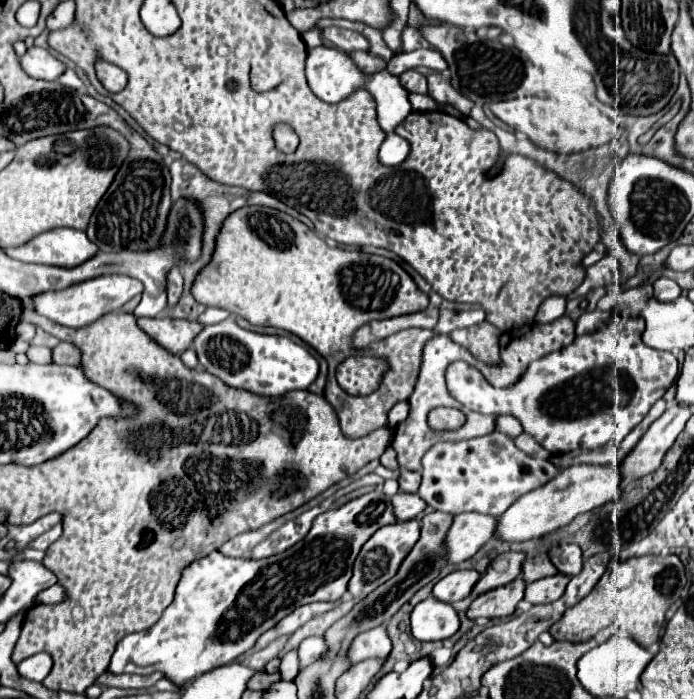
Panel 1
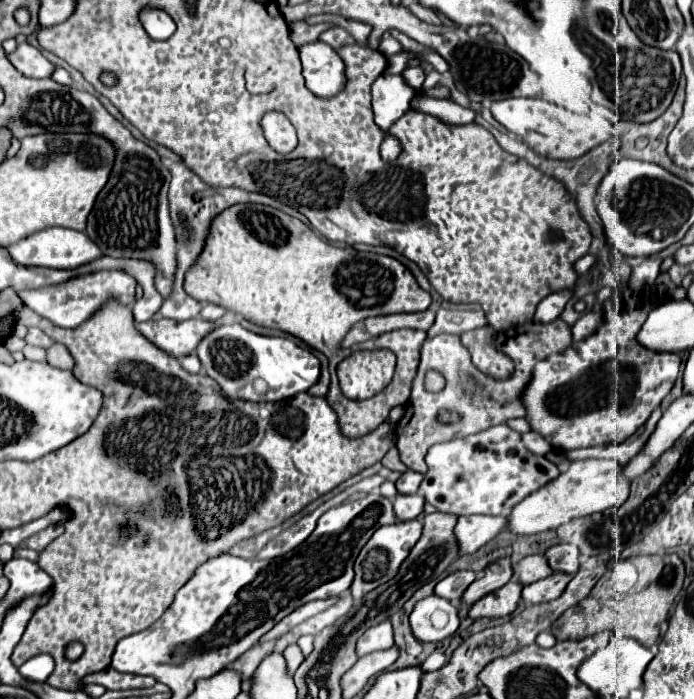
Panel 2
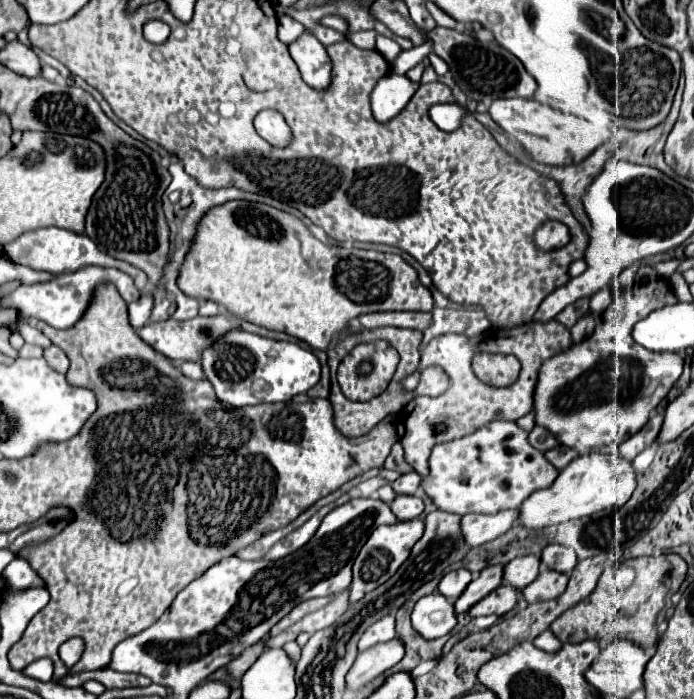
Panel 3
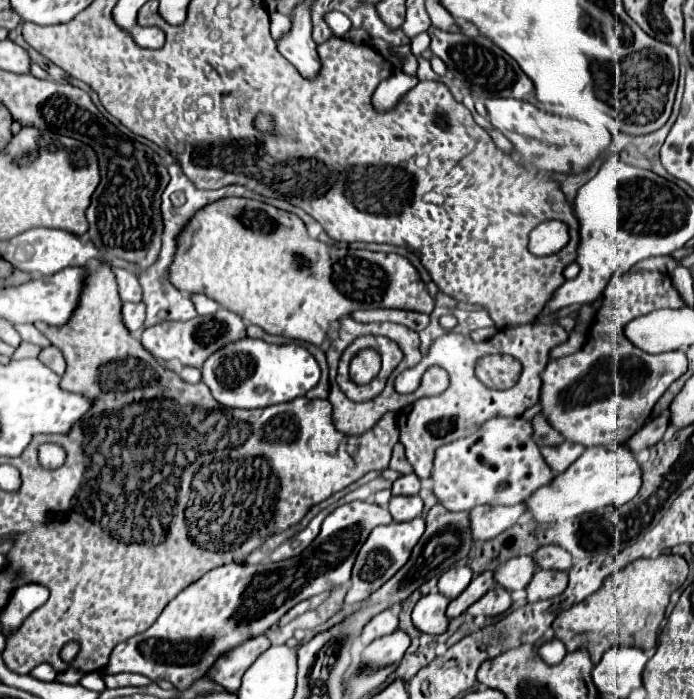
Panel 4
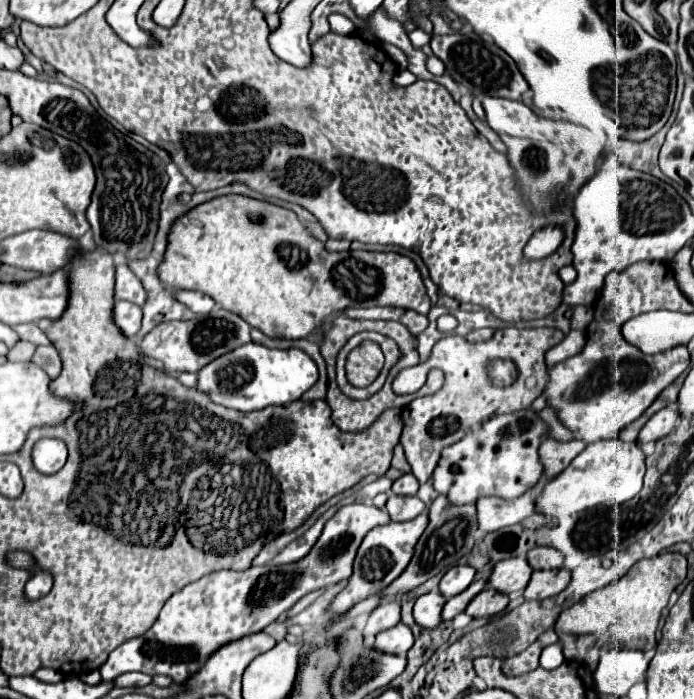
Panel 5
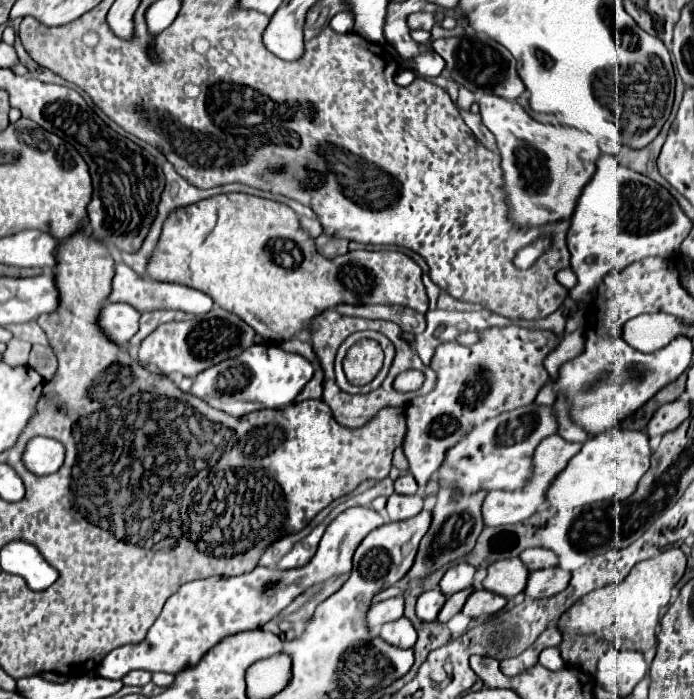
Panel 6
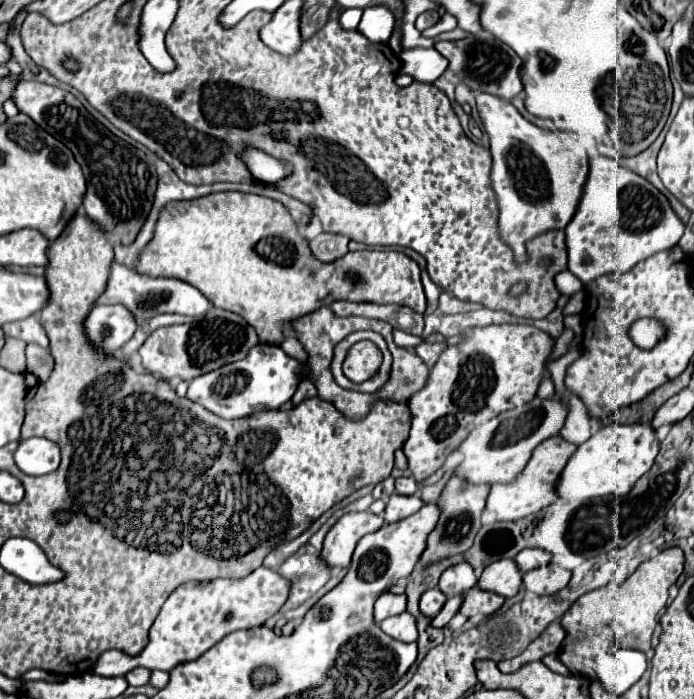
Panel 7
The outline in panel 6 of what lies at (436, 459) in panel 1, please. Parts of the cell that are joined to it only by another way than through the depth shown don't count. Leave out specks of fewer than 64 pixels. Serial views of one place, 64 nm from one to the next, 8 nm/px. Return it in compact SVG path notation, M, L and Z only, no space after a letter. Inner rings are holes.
M530 404L496 418L486 420L446 452L446 462L438 470L440 486L456 486L460 492L478 490L518 490L532 474L532 456L536 446L550 434L556 434L558 420L552 406Z

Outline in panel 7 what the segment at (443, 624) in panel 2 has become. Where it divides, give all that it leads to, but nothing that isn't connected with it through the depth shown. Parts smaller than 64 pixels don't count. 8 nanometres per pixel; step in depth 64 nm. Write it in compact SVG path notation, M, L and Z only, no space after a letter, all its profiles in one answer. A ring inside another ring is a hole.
M432 588L432 590L428 590L428 592L422 594L422 598L420 598L420 610L422 610L424 616L434 618L442 610L444 602L446 602L446 596L438 588Z

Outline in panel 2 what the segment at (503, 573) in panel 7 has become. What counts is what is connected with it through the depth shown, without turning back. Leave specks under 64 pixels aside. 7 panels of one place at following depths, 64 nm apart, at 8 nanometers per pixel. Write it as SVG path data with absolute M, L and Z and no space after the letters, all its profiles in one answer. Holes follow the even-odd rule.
M532 554L514 562L514 580L518 580L522 586L532 584L548 574L552 574L552 570L548 568L546 558L540 554Z

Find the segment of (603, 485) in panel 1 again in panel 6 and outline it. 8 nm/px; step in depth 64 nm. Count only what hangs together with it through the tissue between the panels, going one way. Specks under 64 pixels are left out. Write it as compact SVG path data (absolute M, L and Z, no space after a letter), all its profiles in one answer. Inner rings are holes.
M612 428L610 432L594 436L582 444L580 452L572 456L568 466L556 476L556 480L548 488L548 506L560 510L572 506L586 506L610 498L624 500L636 490L638 480L650 468L650 456L652 448L646 432Z

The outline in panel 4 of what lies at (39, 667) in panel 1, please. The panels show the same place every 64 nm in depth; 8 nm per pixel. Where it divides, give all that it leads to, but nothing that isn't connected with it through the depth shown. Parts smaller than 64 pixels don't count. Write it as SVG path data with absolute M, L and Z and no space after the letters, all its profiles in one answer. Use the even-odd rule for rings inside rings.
M38 664L30 676L34 676L36 680L42 680L42 682L54 682L56 680L56 670L50 666L50 664Z

